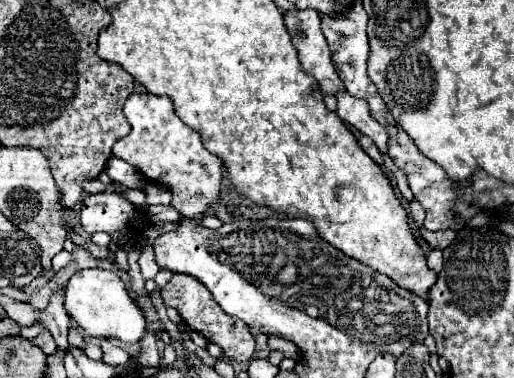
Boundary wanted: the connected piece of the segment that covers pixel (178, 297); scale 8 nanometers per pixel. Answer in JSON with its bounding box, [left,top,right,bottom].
[162,274,254,362]

